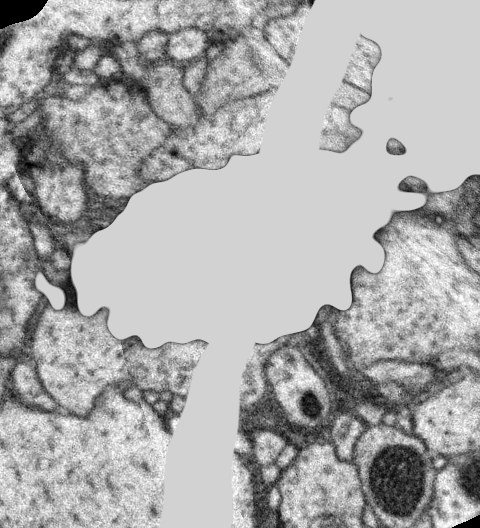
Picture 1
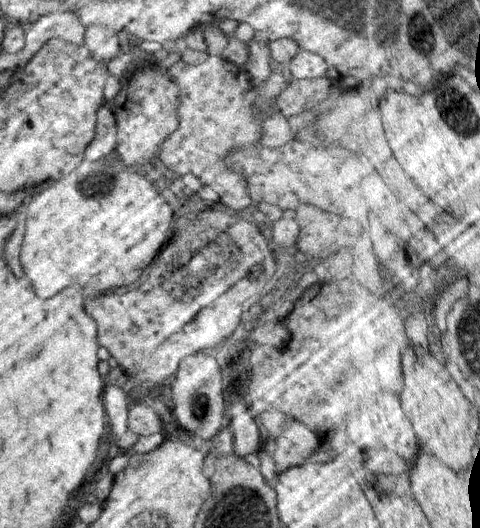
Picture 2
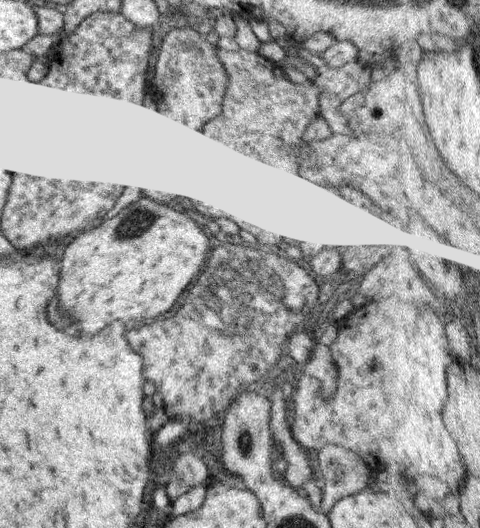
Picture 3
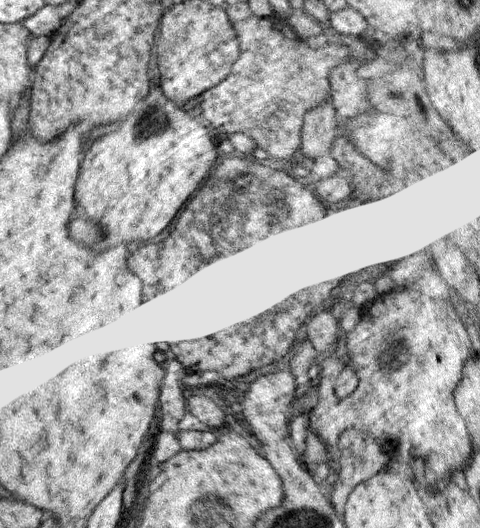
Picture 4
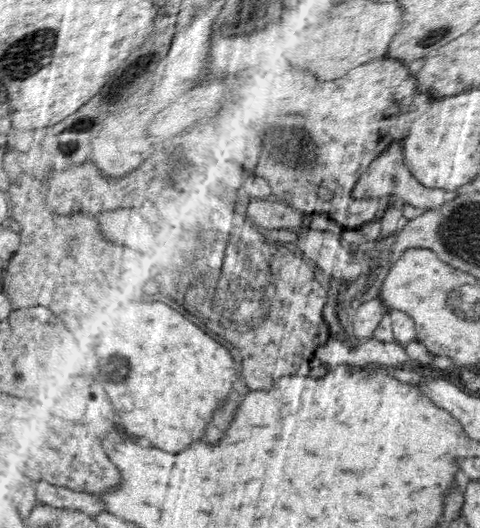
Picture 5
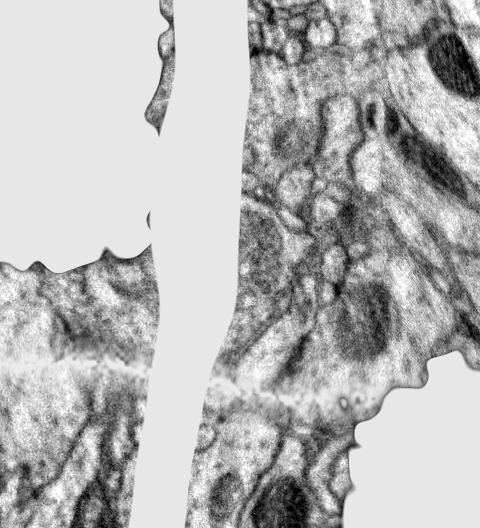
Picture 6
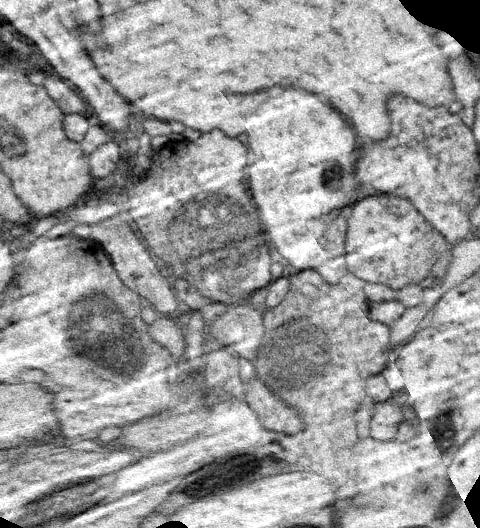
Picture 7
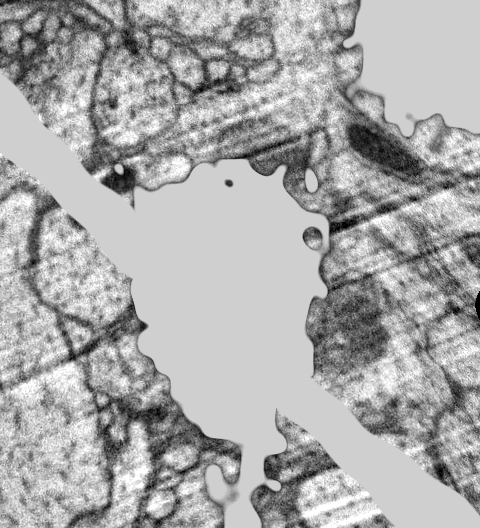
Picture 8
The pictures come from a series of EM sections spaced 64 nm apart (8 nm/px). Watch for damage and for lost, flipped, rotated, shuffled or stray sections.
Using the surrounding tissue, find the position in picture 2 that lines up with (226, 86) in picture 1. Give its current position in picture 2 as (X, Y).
(322, 126)

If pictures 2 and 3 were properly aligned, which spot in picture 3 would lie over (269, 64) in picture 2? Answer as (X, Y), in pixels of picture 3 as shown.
(302, 63)

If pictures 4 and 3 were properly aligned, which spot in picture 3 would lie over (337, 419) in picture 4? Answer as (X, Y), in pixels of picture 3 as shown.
(317, 431)

